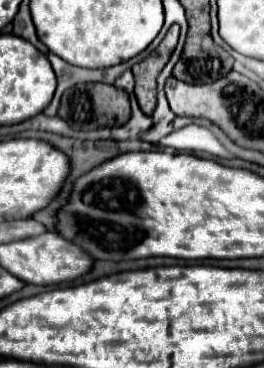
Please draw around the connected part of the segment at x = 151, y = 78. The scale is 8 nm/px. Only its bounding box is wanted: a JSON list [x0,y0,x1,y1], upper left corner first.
[132,25,180,115]

